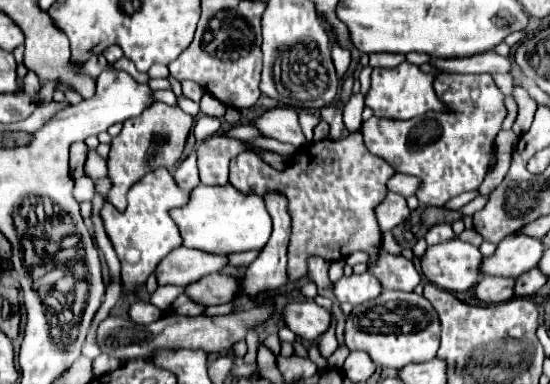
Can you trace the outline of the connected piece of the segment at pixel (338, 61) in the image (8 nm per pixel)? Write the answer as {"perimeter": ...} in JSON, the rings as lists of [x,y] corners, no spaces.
{"perimeter":[[[331,46],[333,50],[333,63],[339,78],[343,78],[351,63],[351,52],[339,50],[339,46]]]}

